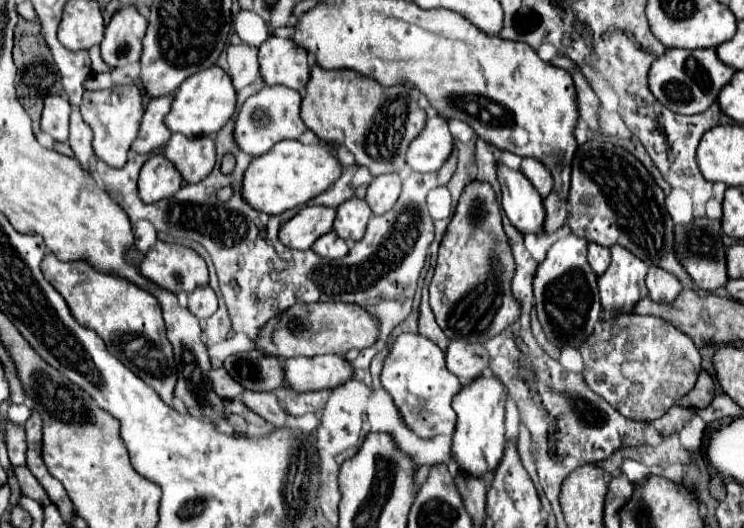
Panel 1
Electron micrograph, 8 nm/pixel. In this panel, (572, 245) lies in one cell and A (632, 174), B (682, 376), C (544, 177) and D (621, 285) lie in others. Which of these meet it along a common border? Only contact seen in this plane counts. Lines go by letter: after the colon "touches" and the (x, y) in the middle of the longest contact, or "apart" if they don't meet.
A: touches (580, 237)
B: touches (589, 334)
C: apart
D: touches (598, 292)

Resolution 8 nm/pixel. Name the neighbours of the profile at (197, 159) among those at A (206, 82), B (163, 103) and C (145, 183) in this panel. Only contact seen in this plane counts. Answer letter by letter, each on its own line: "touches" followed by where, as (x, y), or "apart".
A: touches (188, 137)
B: touches (168, 141)
C: touches (173, 165)

